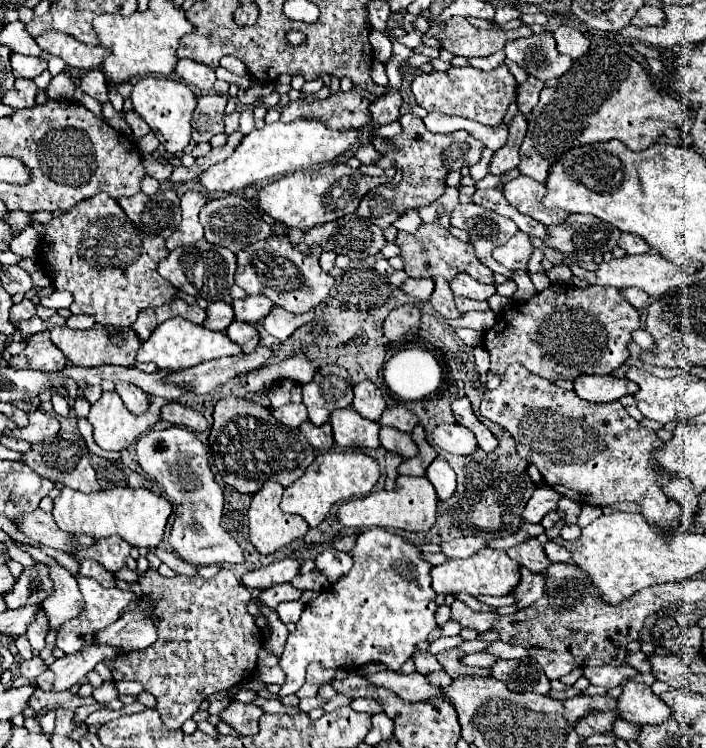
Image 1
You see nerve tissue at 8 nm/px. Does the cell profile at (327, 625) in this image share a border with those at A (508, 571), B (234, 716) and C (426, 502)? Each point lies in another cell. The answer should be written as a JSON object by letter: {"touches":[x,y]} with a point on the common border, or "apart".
{"A":{"touches":[430,581]},"B":"apart","C":{"touches":[377,527]}}

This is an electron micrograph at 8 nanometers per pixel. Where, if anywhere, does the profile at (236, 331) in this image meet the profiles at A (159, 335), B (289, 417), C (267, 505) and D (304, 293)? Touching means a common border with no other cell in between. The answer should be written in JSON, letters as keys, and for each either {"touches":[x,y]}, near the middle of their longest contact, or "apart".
{"A":{"touches":[233,341]},"B":"apart","C":"apart","D":"apart"}

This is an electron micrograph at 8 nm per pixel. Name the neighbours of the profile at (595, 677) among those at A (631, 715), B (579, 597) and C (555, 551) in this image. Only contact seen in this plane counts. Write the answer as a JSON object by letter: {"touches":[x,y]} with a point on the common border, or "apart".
{"A":{"touches":[628,679]},"B":{"touches":[603,664]},"C":"apart"}

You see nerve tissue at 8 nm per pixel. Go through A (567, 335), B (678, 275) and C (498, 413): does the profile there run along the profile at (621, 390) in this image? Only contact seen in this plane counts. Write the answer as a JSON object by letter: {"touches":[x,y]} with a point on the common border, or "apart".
{"A":{"touches":[592,374]},"B":"apart","C":{"touches":[593,401]}}

